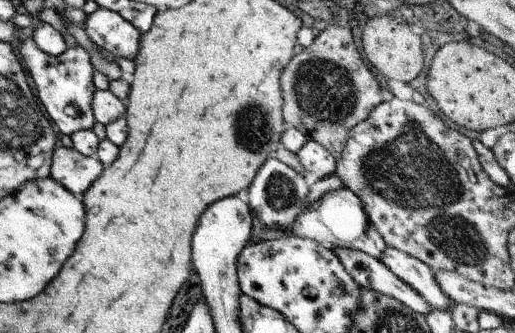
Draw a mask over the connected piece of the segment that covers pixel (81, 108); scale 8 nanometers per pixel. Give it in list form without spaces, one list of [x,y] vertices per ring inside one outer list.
[[[29,35],[19,41],[19,54],[33,79],[41,105],[58,131],[70,136],[79,130],[90,130],[96,122],[91,111],[91,99],[96,87],[91,79],[93,66],[88,52],[76,44],[53,57],[39,51]]]

